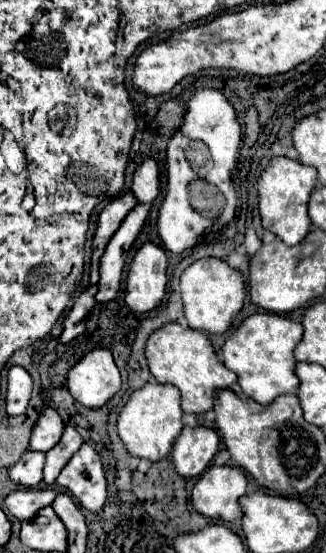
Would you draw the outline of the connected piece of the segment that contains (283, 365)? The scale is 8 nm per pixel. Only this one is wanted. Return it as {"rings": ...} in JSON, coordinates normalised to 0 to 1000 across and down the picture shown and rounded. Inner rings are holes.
{"rings":[[[770,568],[702,600],[690,622],[678,626],[684,658],[727,676],[727,694],[739,698],[752,716],[794,731],[825,731],[856,712],[887,712],[911,702],[911,684],[899,680],[899,629],[923,615],[923,608],[929,590],[862,568]]]}

